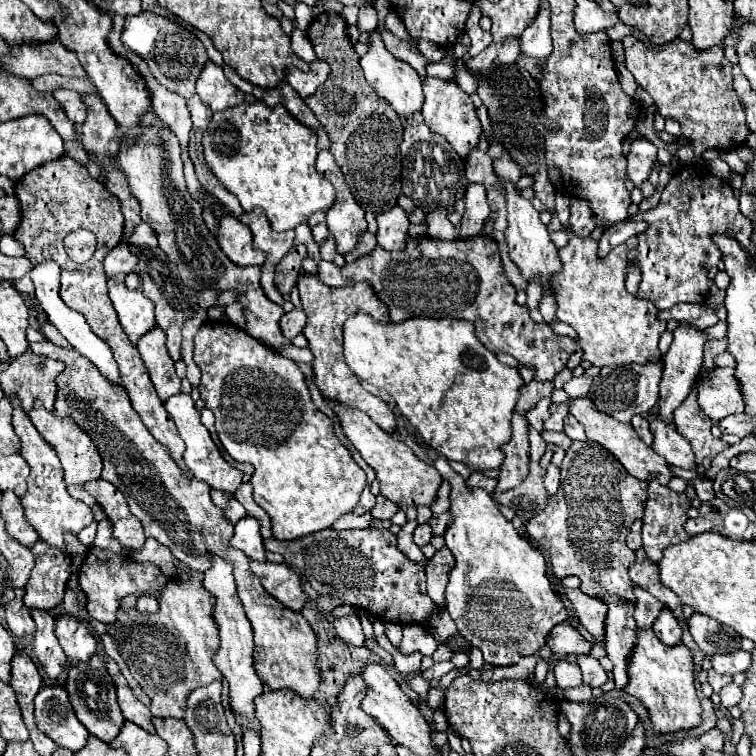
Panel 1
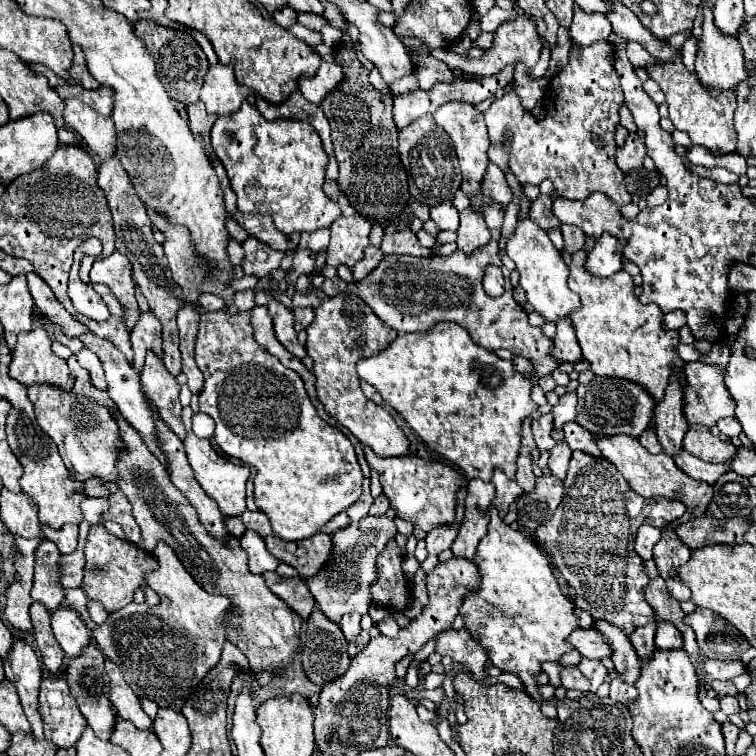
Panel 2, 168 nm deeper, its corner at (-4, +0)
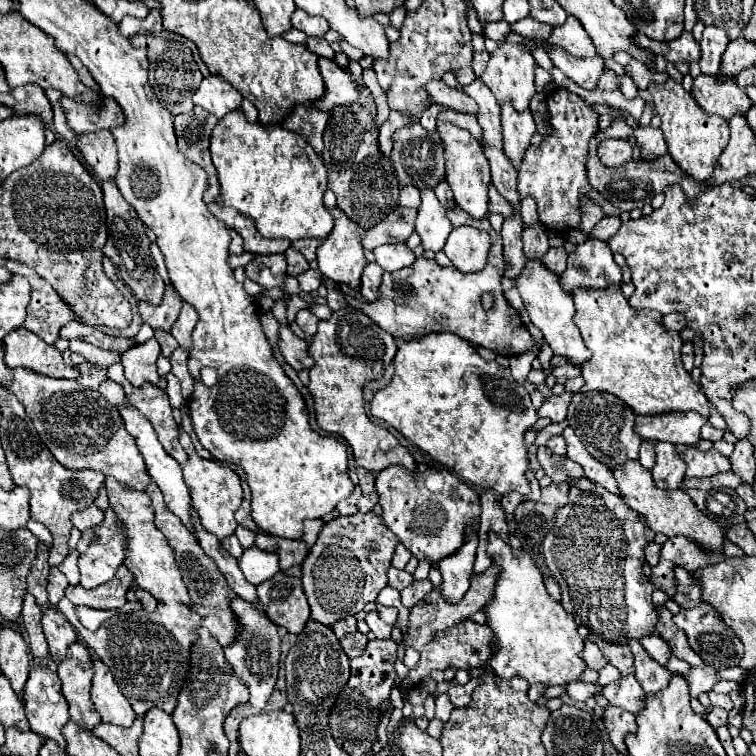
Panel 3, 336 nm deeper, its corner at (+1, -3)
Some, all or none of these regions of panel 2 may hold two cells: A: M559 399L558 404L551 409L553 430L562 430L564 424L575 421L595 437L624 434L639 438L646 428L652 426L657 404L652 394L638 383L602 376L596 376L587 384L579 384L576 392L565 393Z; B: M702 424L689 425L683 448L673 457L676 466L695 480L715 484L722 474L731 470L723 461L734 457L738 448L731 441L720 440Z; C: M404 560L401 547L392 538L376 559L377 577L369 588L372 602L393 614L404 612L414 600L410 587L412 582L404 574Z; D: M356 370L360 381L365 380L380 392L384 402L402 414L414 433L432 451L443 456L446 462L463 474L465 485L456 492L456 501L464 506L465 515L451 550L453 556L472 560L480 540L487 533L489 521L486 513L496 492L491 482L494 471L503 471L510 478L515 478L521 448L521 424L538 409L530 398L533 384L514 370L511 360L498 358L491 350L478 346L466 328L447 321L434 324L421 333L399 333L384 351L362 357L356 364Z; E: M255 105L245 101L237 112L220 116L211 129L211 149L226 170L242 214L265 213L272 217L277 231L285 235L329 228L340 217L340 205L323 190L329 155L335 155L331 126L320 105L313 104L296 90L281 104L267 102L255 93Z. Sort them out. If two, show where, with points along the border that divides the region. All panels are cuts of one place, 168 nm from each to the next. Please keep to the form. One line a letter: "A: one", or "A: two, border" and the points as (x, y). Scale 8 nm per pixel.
A: two, border (576, 392), (576, 407), (575, 421)
B: two, border (683, 448), (704, 461), (722, 463)
C: one
D: two, border (490, 481), (474, 478), (466, 485), (467, 493), (464, 497), (465, 512)
E: two, border (255, 105), (265, 119), (284, 117), (307, 121), (319, 136), (328, 155)

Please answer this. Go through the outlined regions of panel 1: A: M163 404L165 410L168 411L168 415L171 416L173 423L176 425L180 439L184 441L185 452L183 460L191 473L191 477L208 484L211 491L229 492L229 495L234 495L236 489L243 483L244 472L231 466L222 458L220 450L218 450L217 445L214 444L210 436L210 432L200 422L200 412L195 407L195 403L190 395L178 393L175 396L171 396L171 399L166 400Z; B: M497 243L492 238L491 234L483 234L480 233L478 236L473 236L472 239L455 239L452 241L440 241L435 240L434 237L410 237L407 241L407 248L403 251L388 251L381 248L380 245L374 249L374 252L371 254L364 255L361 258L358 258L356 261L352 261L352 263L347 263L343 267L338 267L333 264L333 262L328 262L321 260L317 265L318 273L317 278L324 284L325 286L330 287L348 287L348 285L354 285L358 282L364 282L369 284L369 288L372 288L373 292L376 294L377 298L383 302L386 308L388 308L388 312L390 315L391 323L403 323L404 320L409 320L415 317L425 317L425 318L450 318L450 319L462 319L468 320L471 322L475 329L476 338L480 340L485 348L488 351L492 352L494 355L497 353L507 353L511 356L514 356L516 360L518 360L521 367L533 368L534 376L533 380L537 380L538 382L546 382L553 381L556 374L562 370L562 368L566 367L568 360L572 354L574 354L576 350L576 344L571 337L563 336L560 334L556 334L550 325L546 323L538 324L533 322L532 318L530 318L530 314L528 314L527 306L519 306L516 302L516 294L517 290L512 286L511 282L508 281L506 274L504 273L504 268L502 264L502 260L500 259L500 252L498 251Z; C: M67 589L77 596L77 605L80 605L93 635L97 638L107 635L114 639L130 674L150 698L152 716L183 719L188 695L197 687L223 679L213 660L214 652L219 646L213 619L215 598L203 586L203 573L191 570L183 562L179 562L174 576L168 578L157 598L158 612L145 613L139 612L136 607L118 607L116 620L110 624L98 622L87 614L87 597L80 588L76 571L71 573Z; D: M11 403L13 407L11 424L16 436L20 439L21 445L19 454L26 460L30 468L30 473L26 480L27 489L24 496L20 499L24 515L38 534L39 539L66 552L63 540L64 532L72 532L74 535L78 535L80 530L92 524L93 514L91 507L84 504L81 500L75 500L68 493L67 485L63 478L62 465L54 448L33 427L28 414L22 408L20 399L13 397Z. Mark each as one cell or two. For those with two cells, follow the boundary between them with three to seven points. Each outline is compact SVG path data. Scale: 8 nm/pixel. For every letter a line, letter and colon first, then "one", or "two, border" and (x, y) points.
A: one
B: one
C: one
D: one

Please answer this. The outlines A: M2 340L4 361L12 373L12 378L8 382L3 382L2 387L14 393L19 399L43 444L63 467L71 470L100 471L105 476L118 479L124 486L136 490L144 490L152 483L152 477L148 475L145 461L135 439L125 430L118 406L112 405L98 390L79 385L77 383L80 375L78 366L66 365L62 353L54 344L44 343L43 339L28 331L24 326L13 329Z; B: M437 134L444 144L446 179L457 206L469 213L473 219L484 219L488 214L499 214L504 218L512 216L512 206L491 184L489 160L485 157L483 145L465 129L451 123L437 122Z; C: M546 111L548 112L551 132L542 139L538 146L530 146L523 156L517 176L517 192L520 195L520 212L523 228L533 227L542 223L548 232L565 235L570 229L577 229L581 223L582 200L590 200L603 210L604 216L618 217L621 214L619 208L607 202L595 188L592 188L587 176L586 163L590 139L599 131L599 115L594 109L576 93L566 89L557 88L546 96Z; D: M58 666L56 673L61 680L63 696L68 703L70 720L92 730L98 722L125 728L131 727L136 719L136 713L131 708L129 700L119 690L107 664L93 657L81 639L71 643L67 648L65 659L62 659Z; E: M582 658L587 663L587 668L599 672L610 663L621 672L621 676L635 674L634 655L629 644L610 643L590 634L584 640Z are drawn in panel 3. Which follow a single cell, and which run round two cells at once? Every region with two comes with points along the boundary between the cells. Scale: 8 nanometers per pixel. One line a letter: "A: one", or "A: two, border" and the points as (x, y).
A: two, border (10, 368), (22, 366), (46, 376), (76, 380)
B: two, border (490, 183), (487, 190), (488, 213)
C: two, border (520, 200), (523, 197), (531, 197), (535, 201), (537, 218), (540, 221)
D: two, border (93, 657), (93, 674), (89, 691), (92, 704), (100, 721)
E: two, border (588, 637), (598, 646), (609, 662)

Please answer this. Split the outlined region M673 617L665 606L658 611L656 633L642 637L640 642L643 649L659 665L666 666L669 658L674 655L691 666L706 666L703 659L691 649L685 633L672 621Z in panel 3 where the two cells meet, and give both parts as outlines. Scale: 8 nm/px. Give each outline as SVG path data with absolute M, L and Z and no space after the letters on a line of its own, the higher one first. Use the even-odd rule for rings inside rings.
M665 606L658 611L657 634L668 643L672 656L674 655L680 660L687 661L691 666L706 666L703 659L691 649L685 633L672 621L673 617L671 611Z
M657 632L642 637L640 642L643 649L651 656L651 659L654 659L659 665L667 665L667 661L672 657L671 649L668 643Z

